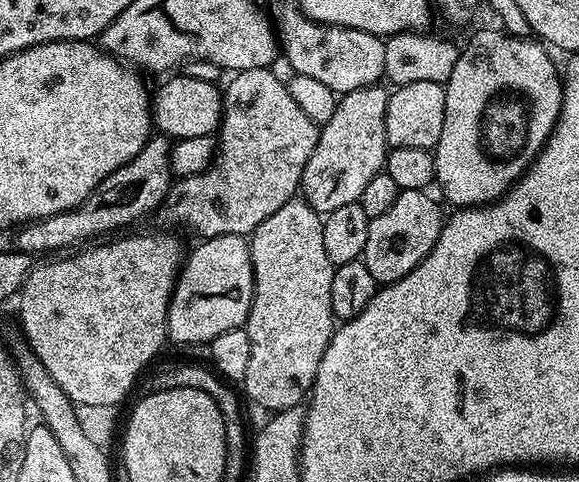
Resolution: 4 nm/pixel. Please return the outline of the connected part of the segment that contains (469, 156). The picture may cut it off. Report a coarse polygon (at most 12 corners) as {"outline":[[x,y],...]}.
{"outline":[[479,31],[447,79],[435,183],[494,203],[547,144],[560,68]]}

